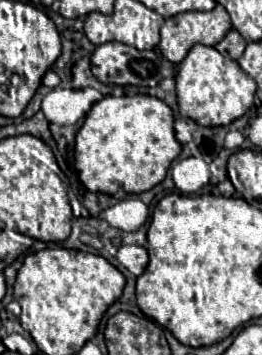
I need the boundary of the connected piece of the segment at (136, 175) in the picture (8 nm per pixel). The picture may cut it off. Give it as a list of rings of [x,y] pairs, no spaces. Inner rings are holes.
[[[107,95],[97,101],[87,119],[83,121],[77,137],[75,137],[75,169],[79,179],[87,191],[95,193],[117,193],[117,183],[125,193],[143,193],[161,183],[167,175],[167,169],[175,157],[181,153],[181,143],[175,139],[173,131],[173,111],[167,103],[149,95],[133,95],[133,97],[113,97]]]

